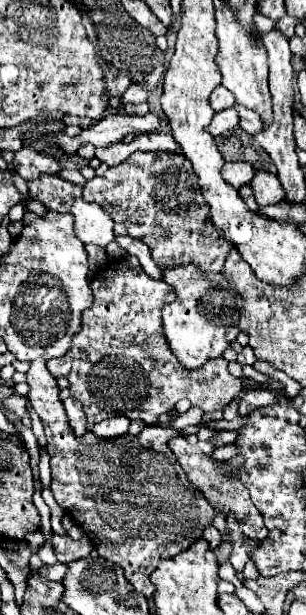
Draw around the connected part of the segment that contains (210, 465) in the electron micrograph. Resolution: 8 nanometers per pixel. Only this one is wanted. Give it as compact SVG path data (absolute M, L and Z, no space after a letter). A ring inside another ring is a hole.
M172 437L170 439L170 449L172 453L176 455L180 467L186 471L188 475L188 481L194 483L202 495L212 503L212 507L220 507L224 513L236 513L236 517L240 519L240 523L244 523L242 531L250 537L250 539L266 539L268 535L268 529L264 525L264 519L262 519L262 513L252 505L250 501L250 493L246 491L246 487L242 487L242 483L238 483L238 479L230 477L230 475L222 475L218 471L220 463L218 461L212 461L208 455L204 455L196 445L190 445L186 439L182 437Z

